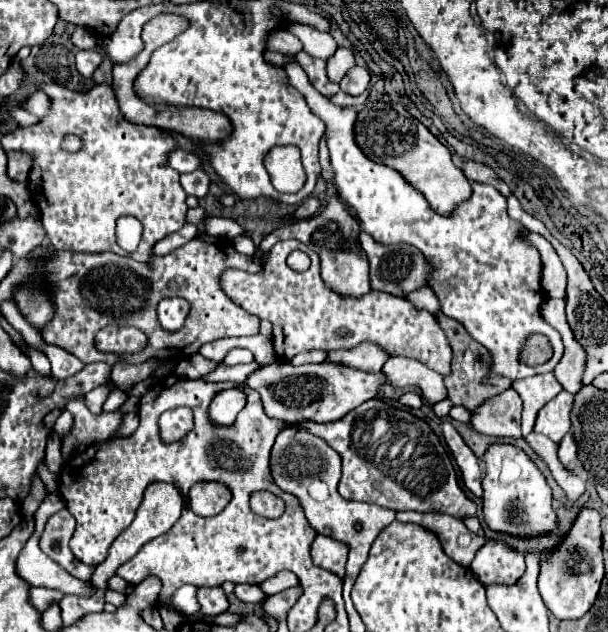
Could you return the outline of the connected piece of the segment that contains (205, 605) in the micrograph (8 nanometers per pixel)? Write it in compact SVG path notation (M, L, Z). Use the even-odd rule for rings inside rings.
M199 588L197 600L201 604L201 616L217 616L229 608L227 596L221 588Z

